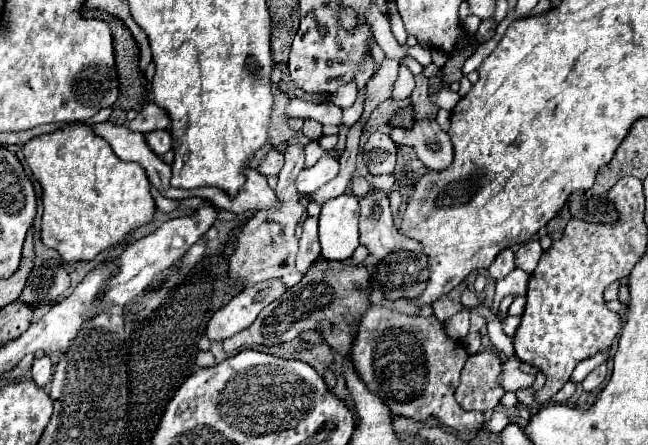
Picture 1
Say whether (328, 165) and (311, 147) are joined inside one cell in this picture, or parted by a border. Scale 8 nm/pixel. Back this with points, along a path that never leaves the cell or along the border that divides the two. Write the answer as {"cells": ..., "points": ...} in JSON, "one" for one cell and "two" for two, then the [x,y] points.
{"cells":"two","points":[[305,168],[310,168],[310,166],[316,164],[316,162],[318,162],[318,160],[325,154],[325,152]]}

